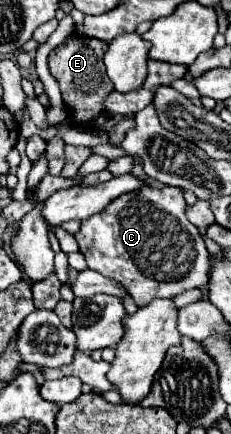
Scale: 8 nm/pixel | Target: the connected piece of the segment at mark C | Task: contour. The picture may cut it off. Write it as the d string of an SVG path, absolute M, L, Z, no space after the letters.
M143 186L135 192L121 194L119 198L111 200L99 214L85 218L75 238L89 268L121 284L133 296L137 306L147 306L153 298L173 298L185 290L203 288L209 282L207 278L211 268L211 256L207 254L199 230L185 216L183 190L179 188L165 186L153 190L149 186Z

